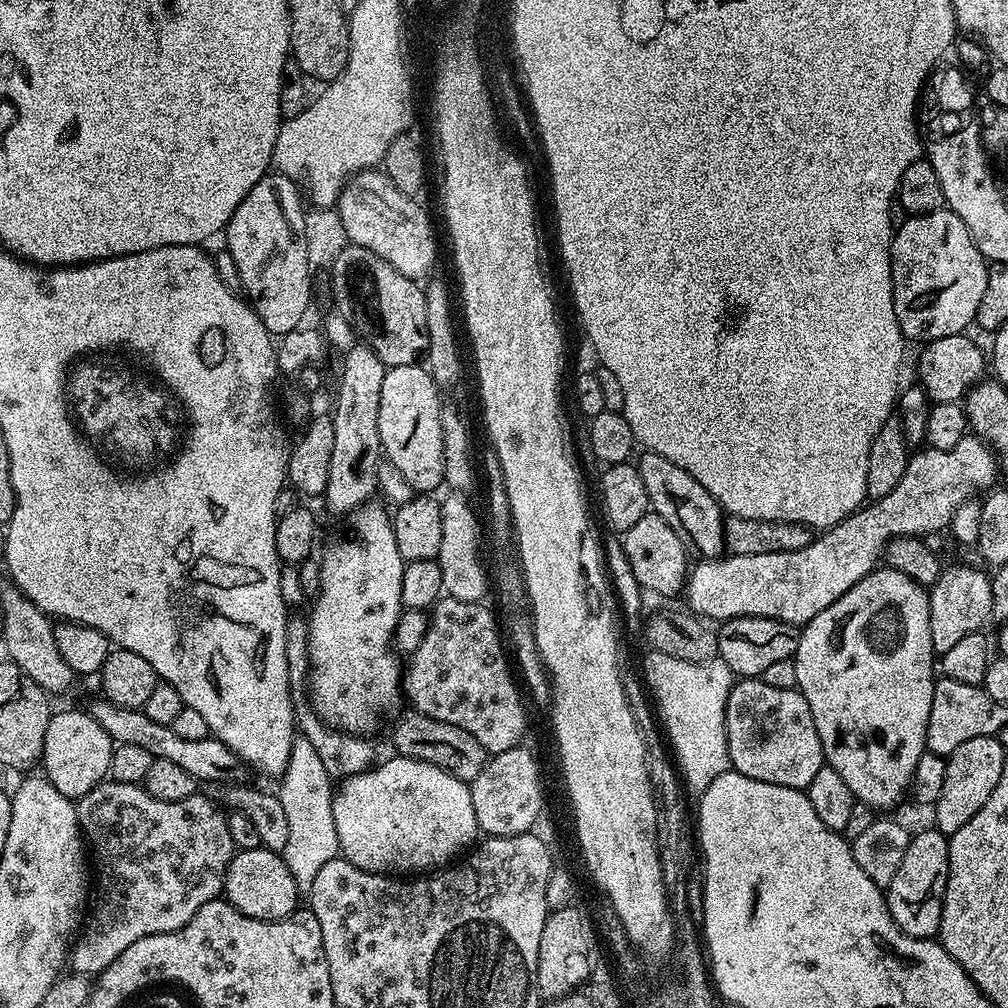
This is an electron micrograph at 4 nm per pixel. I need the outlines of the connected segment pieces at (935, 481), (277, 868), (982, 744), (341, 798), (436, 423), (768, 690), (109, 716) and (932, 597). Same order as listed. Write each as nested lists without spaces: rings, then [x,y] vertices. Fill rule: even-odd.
[[[975,434],[964,436],[950,450],[925,447],[923,451],[909,455],[905,473],[890,494],[857,508],[840,524],[821,531],[802,550],[745,556],[725,554],[693,563],[686,581],[687,607],[697,617],[716,620],[712,622],[757,616],[797,626],[810,623],[881,563],[884,548],[896,536],[928,538],[931,532],[943,528],[945,531],[958,506],[987,493],[995,485],[992,483],[996,480],[998,457]]]
[[[263,846],[254,850],[239,850],[232,857],[226,870],[222,896],[239,912],[255,920],[284,920],[298,908],[298,889],[283,855]]]
[[[983,736],[982,738],[970,738],[970,742],[962,742],[958,750],[954,750],[946,757],[946,778],[942,782],[942,794],[938,794],[934,805],[936,820],[934,826],[943,832],[945,836],[953,836],[990,798],[994,786],[998,786],[998,778],[1002,778],[1002,766],[1006,762],[1006,745],[996,736]]]
[[[399,754],[393,757],[385,764],[377,763],[367,772],[349,776],[335,789],[332,800],[334,828],[340,843],[339,855],[367,872],[400,878],[405,874],[424,874],[455,861],[455,856],[472,839],[477,839],[478,829],[474,818],[472,789],[467,783],[430,762]]]
[[[419,363],[389,368],[382,378],[382,402],[378,406],[378,434],[383,455],[398,468],[402,478],[420,494],[435,493],[436,487],[444,484],[444,447],[442,446],[442,422],[440,421],[441,389]]]
[[[740,678],[733,683],[726,706],[726,734],[728,763],[746,778],[804,790],[826,764],[804,693],[766,686],[763,678]]]
[[[97,698],[92,708],[90,707],[90,715],[94,718],[94,722],[98,722],[98,726],[102,726],[102,730],[106,730],[106,734],[116,744],[142,746],[145,750],[150,750],[150,754],[155,759],[166,758],[169,762],[182,766],[186,773],[192,775],[197,782],[228,780],[235,774],[236,767],[241,767],[241,760],[220,740],[182,738],[179,734],[174,734],[172,725],[146,718],[146,714],[141,709],[118,706],[109,700]]]
[[[952,564],[941,571],[938,579],[933,582],[928,592],[928,605],[930,606],[930,642],[933,653],[943,654],[951,650],[966,634],[981,631],[984,623],[992,616],[992,576],[984,573],[983,567],[971,568],[968,564]]]

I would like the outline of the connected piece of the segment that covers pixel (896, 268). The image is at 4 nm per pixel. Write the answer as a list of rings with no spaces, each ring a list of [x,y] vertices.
[[[948,207],[939,208],[930,214],[908,216],[905,224],[895,229],[892,234],[892,293],[894,294],[894,314],[898,314],[898,326],[905,341],[920,340],[927,342],[959,336],[976,318],[978,302],[982,302],[982,293],[986,290],[988,264],[984,255],[974,246],[970,230],[951,212]]]

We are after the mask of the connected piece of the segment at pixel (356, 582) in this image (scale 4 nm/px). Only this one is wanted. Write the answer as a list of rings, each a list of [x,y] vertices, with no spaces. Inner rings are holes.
[[[369,502],[363,508],[351,513],[352,528],[356,531],[356,540],[336,540],[328,549],[325,550],[324,556],[319,557],[320,562],[320,592],[314,597],[316,604],[312,608],[312,614],[308,619],[308,666],[310,675],[306,685],[307,691],[312,691],[312,701],[310,707],[329,729],[337,732],[346,732],[354,736],[367,737],[367,732],[372,732],[380,724],[380,716],[387,712],[392,712],[402,704],[402,660],[394,647],[394,637],[396,634],[396,623],[404,608],[402,602],[402,574],[406,561],[402,554],[398,554],[398,542],[394,542],[394,530],[392,529],[392,518],[389,509],[383,503]]]

